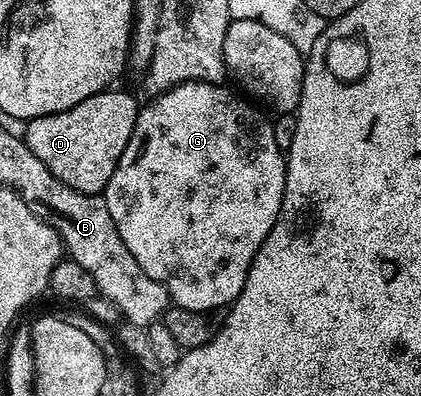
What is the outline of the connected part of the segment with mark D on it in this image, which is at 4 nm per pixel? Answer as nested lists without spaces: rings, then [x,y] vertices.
[[[113,90],[100,91],[71,109],[35,117],[25,124],[24,140],[31,153],[35,153],[59,181],[79,193],[101,195],[104,192],[135,129],[139,102],[125,91]]]

